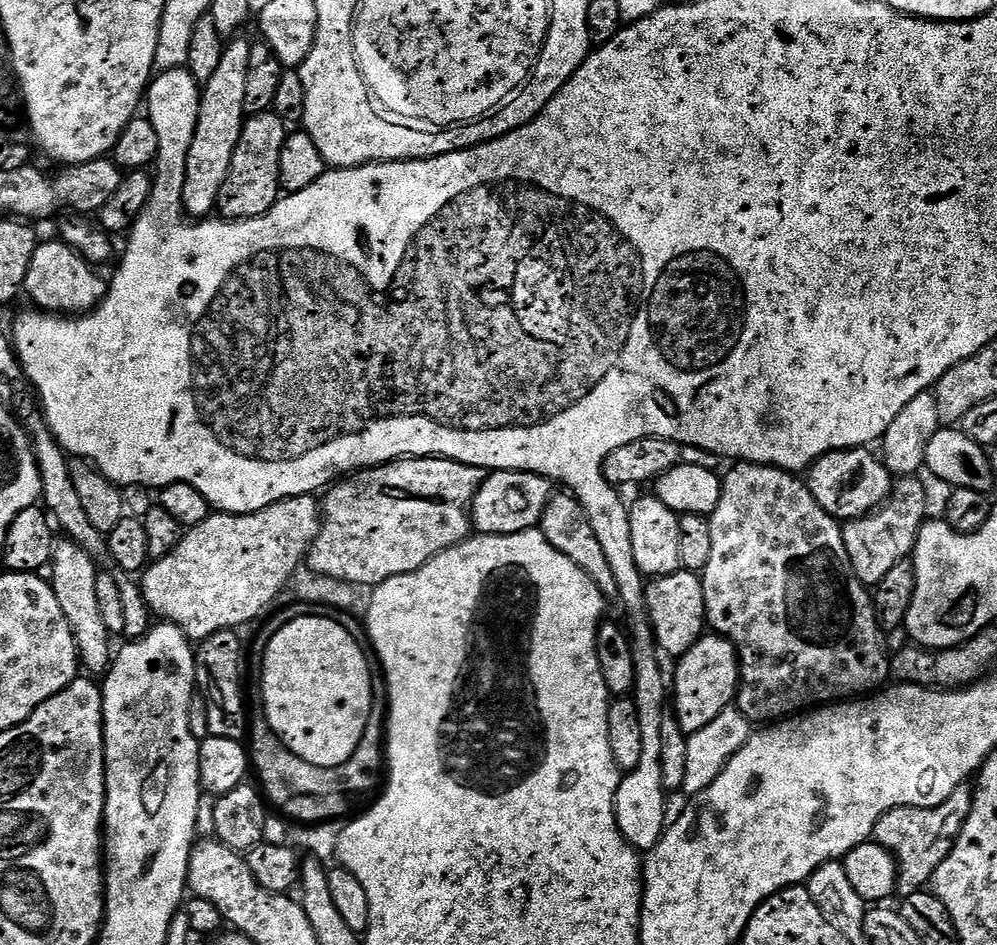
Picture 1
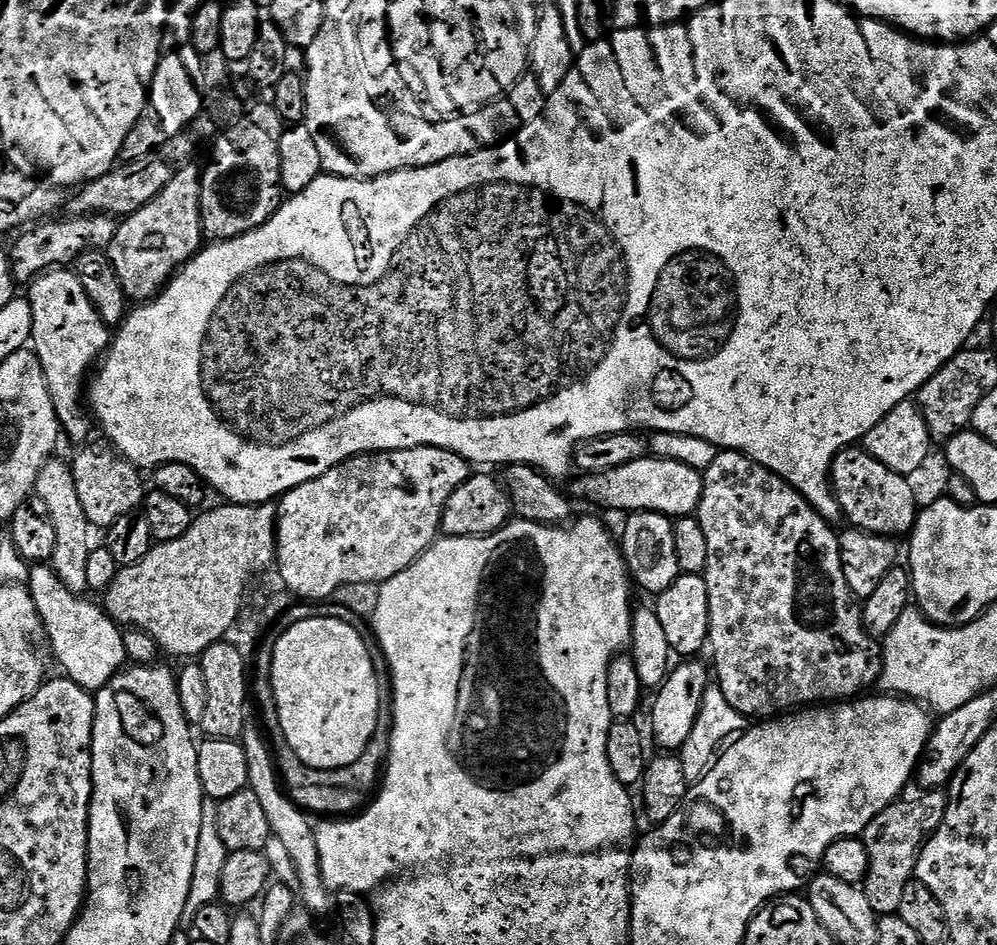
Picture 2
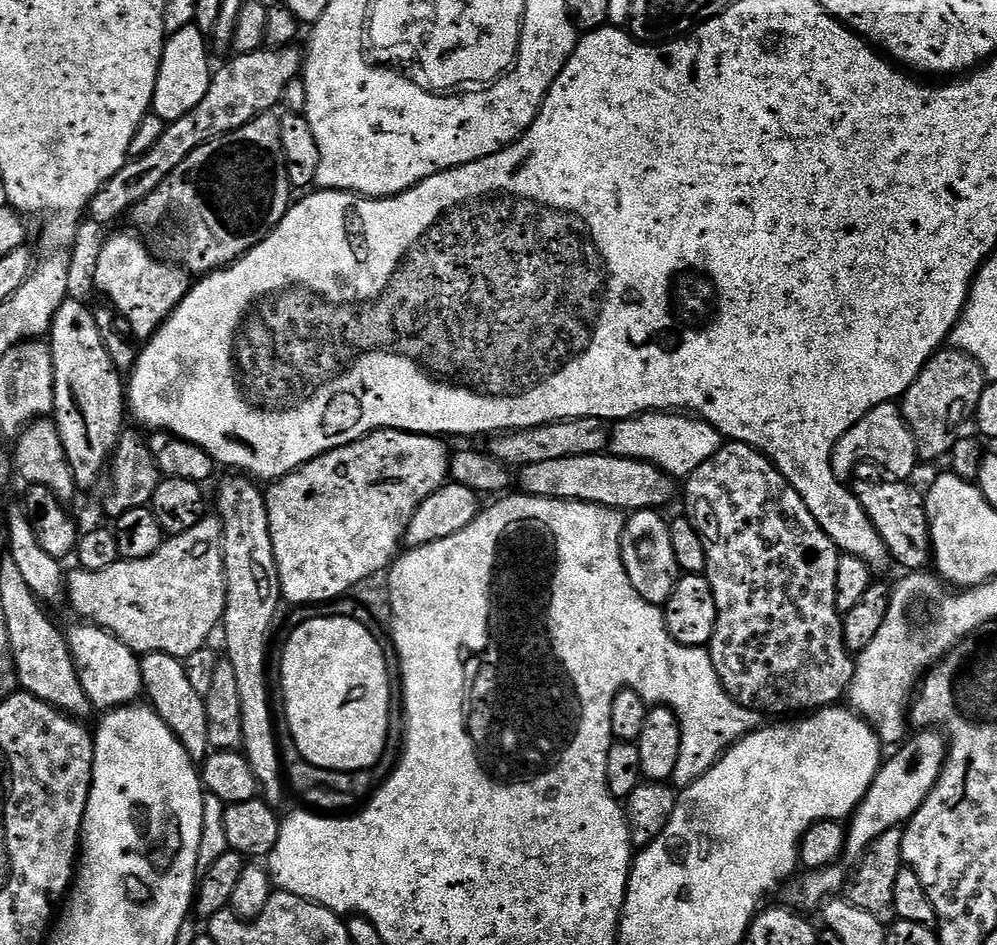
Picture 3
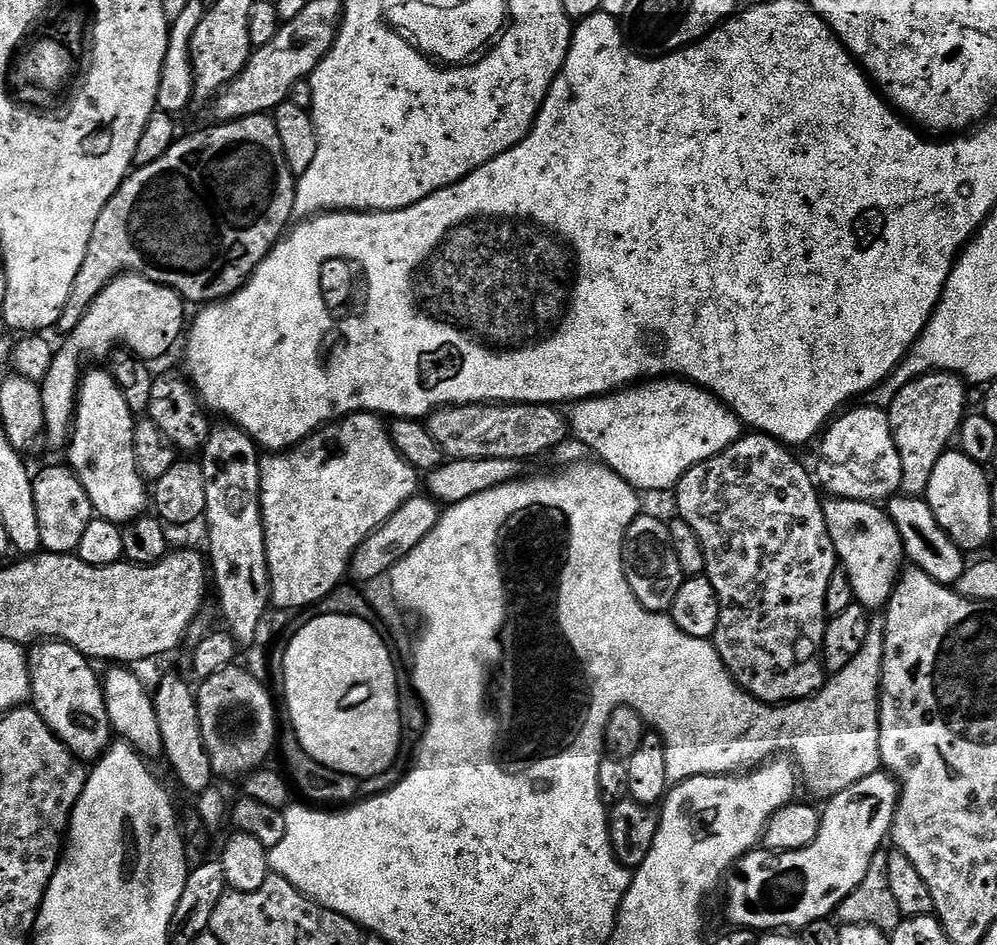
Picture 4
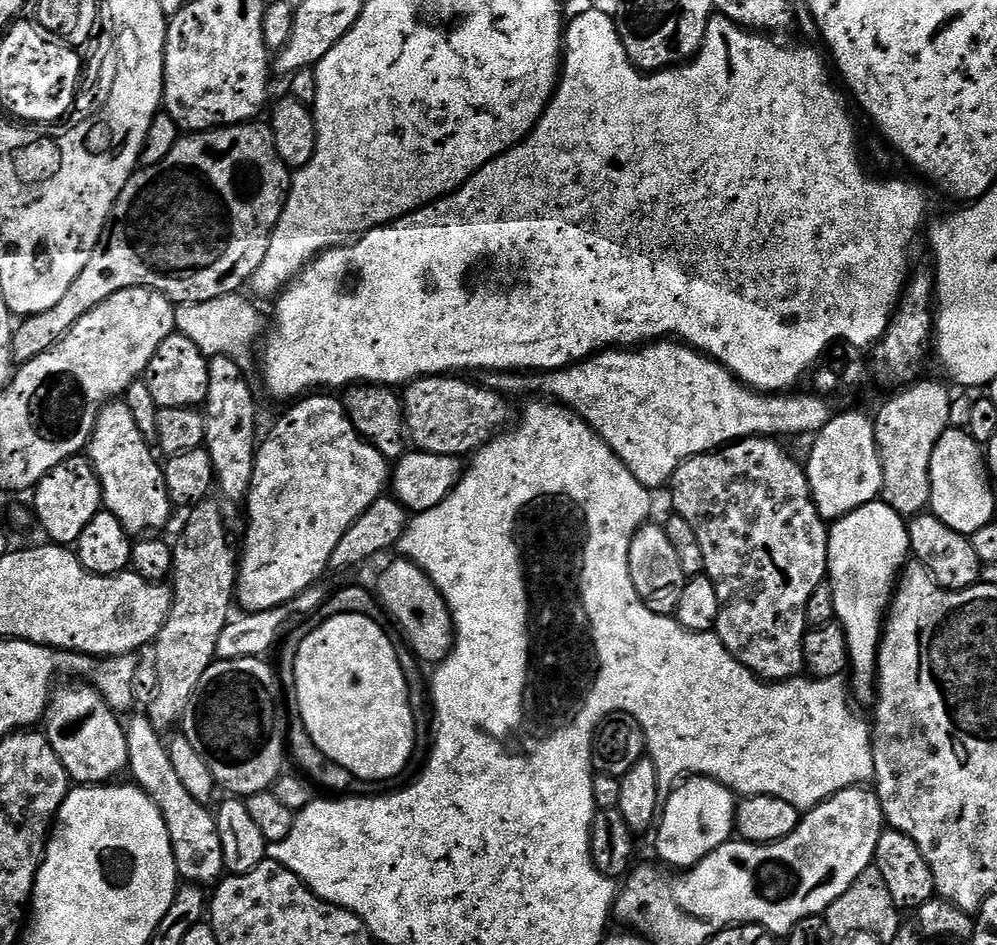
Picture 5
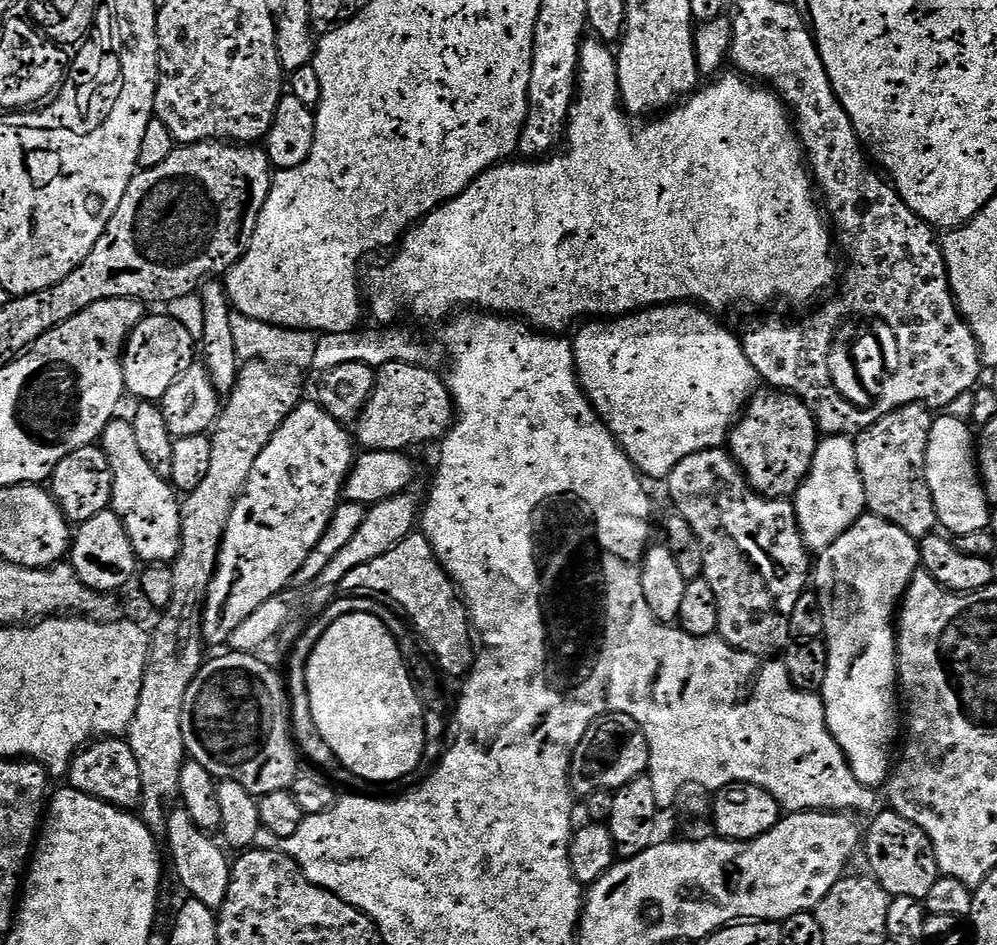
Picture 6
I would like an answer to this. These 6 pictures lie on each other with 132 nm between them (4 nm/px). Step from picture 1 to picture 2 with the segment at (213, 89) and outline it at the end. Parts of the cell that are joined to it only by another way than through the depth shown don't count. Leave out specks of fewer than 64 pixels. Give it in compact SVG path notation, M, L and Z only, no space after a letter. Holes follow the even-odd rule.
M189 162L176 169L173 178L142 210L123 217L116 225L114 242L106 250L129 301L147 302L164 291L168 281L195 258L205 243L204 211L200 209L201 169Z

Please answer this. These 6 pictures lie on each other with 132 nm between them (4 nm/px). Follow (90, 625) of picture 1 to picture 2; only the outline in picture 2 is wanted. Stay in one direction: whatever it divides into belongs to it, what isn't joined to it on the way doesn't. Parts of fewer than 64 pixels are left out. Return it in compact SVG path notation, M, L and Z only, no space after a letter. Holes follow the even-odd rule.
M53 458L42 466L36 479L34 494L46 502L46 510L50 510L50 522L54 522L56 545L50 566L66 582L71 592L81 594L89 591L86 580L86 566L90 563L90 554L94 547L93 541L88 541L90 525L86 518L86 510L82 510L82 501L78 498L78 490L74 486L74 474L71 463L67 459Z

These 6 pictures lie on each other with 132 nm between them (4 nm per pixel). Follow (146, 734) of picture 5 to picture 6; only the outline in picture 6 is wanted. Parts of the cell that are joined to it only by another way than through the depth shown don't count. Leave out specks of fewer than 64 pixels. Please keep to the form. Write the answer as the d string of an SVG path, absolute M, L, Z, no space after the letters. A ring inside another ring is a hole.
M176 806L169 811L166 841L172 851L172 864L176 867L176 876L182 887L188 891L187 895L202 902L202 906L219 910L222 902L226 902L226 890L230 890L230 874L232 866L230 856L219 843L215 844L213 837L202 831L190 818L183 806Z

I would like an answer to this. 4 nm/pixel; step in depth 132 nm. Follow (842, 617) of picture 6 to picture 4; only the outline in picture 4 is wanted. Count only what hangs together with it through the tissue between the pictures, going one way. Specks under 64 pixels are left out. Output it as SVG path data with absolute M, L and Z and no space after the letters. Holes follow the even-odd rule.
M828 498L823 501L823 505L826 526L836 547L838 564L850 578L855 603L869 610L883 609L892 591L896 589L897 579L906 560L894 522L883 507L872 502Z

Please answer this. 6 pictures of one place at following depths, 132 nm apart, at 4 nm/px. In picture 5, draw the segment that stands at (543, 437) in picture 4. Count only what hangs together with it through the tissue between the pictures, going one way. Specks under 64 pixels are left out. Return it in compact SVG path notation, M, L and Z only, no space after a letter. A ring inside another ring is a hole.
M452 374L442 376L421 376L403 389L404 427L417 449L430 454L467 457L476 452L509 427L508 404L492 388L483 388L480 384L471 384L468 378L457 378Z

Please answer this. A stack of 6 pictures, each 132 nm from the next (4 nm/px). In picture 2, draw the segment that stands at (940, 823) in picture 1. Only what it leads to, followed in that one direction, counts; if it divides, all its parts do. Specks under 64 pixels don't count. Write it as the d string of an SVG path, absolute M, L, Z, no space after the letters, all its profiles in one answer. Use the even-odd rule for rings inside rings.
M928 790L925 796L916 796L913 800L901 798L894 804L888 804L882 814L878 814L866 826L862 834L865 846L868 847L868 873L862 885L866 898L870 898L870 906L875 910L877 917L895 916L902 906L902 893L916 874L916 860L920 856L920 849L924 841L938 830L942 818L946 814L948 794L944 790Z

